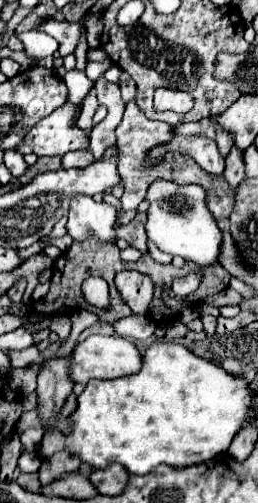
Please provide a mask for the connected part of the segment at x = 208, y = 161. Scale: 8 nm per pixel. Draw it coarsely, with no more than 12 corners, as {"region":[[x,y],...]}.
{"region":[[174,135],[156,145],[146,161],[158,163],[166,153],[190,155],[204,171],[220,175],[224,157],[214,139]]}

